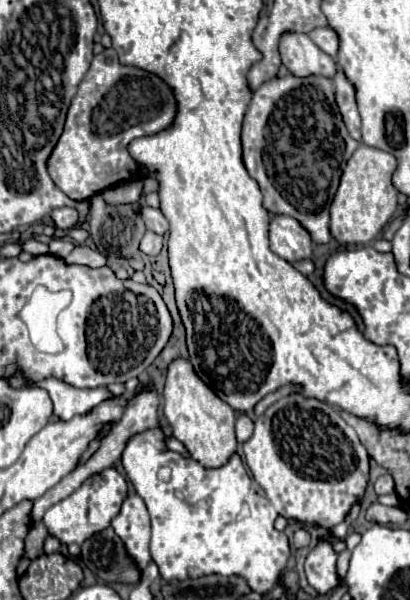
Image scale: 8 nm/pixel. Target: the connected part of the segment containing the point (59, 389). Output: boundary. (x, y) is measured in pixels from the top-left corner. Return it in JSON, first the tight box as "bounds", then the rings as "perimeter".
{"bounds":[31,378,111,420],"perimeter":[[[47,378],[47,380],[35,382],[31,386],[45,388],[51,394],[51,400],[53,400],[53,406],[55,406],[55,414],[61,420],[69,420],[69,418],[73,418],[77,414],[85,414],[93,406],[97,406],[99,402],[111,398],[107,388],[81,390],[81,388],[65,384],[63,380],[57,380],[57,378]]]}

